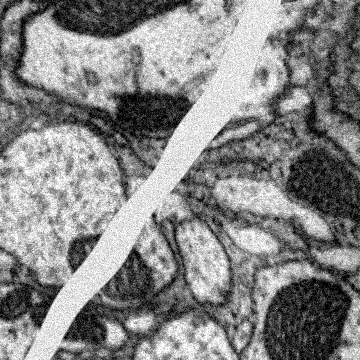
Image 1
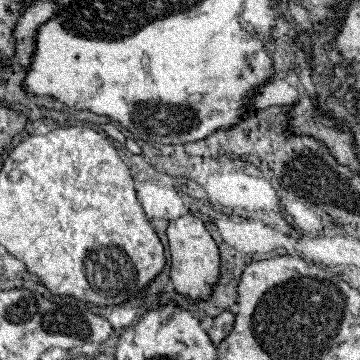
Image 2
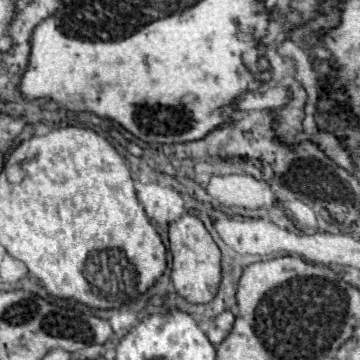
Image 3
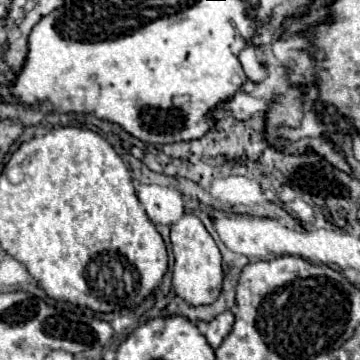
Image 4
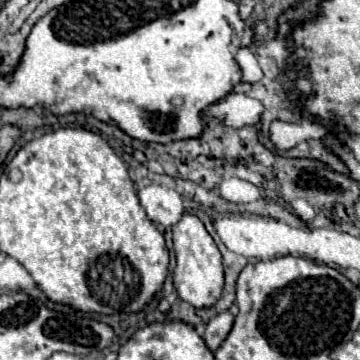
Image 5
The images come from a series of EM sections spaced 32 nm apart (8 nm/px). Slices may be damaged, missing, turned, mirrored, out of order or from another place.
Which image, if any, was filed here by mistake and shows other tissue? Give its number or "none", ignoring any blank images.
none

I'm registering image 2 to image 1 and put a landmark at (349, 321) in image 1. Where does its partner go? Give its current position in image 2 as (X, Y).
(346, 319)

